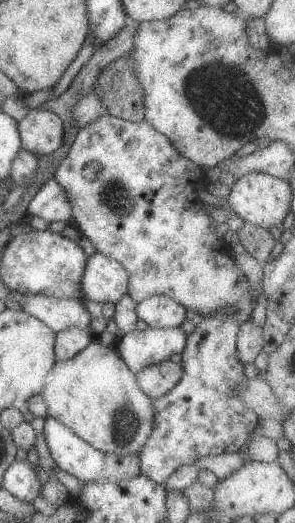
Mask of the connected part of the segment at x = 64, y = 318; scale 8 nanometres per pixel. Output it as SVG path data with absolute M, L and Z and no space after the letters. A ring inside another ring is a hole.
M23 295L23 301L19 304L22 305L26 313L41 320L52 332L57 333L72 327L90 331L89 322L92 318L83 307L82 300L55 299L44 295Z

